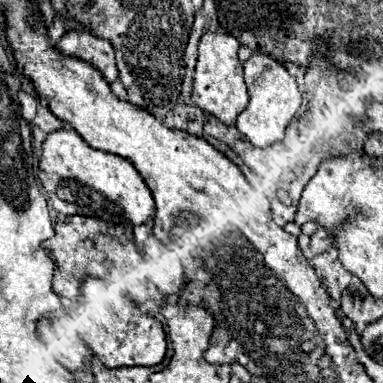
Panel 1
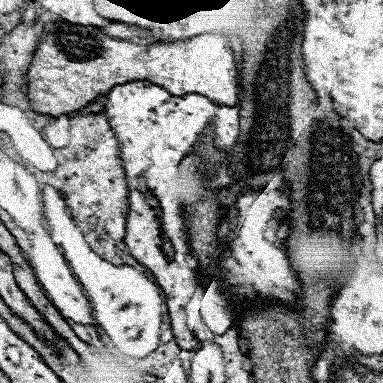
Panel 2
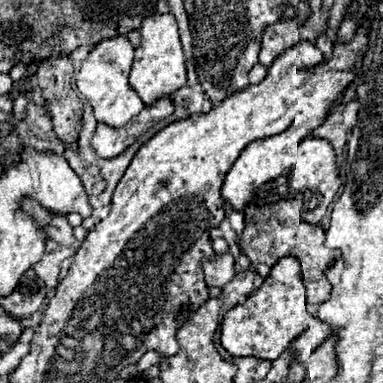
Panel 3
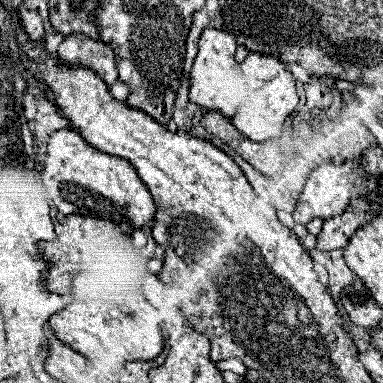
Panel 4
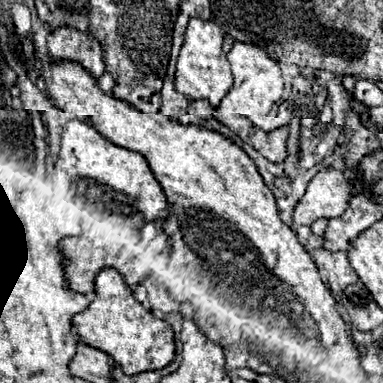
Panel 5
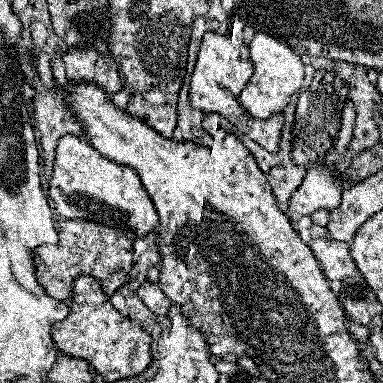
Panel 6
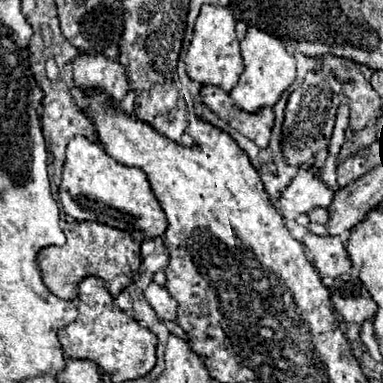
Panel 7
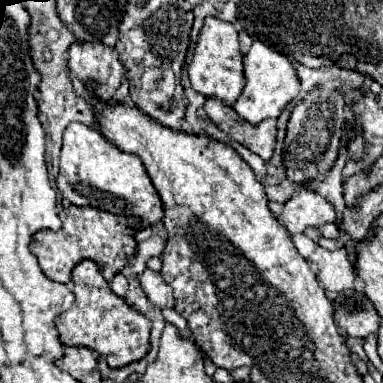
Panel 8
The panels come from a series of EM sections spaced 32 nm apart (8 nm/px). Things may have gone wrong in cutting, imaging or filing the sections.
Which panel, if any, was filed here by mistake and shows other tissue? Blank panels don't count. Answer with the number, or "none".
2

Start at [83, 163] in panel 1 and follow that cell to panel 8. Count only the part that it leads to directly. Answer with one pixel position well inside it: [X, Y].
[93, 173]

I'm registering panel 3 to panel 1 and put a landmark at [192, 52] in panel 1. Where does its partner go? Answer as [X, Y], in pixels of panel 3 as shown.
[185, 36]

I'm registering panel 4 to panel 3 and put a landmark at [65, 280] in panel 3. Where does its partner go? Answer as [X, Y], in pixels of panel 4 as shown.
[321, 287]

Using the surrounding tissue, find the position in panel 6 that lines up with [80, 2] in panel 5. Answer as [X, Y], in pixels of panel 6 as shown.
[95, 18]

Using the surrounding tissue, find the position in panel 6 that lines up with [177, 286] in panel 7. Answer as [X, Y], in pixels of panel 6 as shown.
[170, 284]

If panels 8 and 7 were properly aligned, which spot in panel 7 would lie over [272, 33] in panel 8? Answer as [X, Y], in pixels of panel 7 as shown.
[268, 19]

